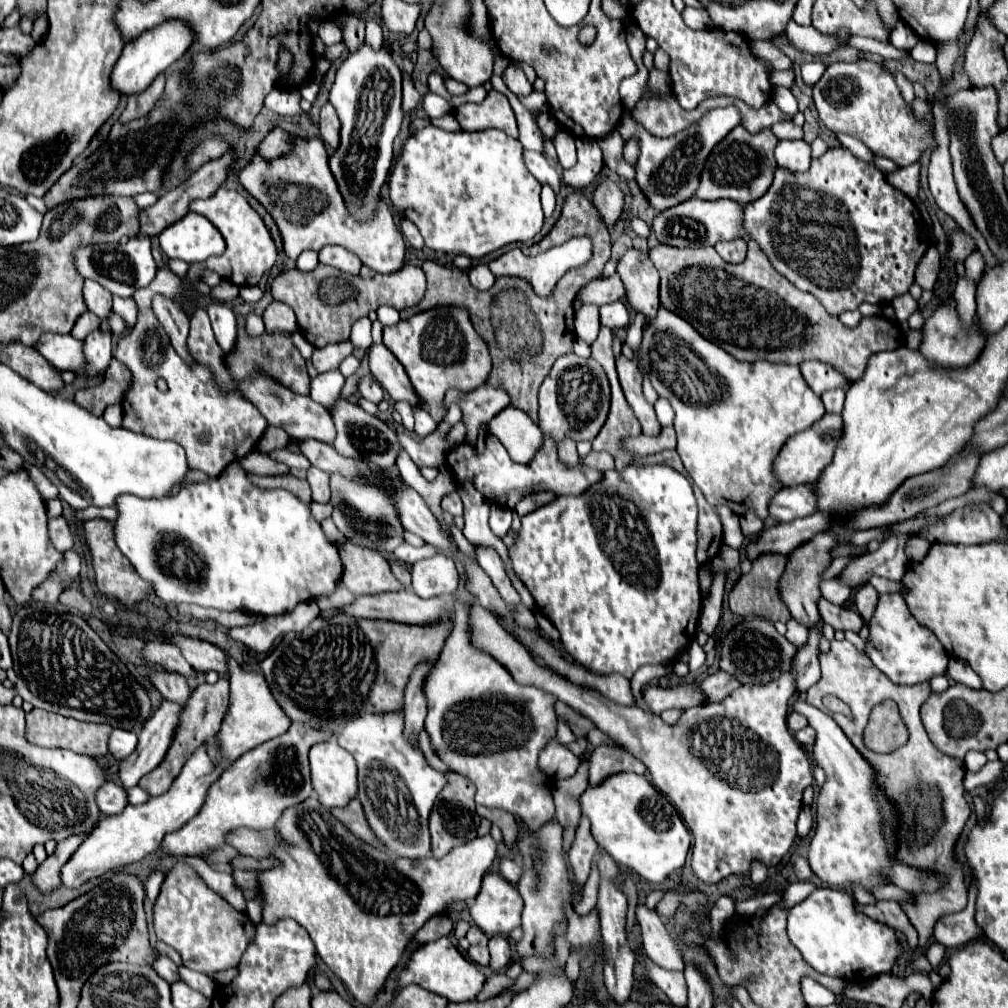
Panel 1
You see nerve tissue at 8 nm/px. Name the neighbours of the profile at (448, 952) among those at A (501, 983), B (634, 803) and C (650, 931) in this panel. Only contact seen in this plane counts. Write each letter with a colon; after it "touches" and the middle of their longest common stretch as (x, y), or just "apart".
A: touches (482, 986)
B: apart
C: apart

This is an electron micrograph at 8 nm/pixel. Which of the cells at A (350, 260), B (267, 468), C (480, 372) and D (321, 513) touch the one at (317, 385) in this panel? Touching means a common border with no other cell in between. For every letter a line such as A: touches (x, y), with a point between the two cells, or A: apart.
A: apart
B: apart
C: apart
D: apart

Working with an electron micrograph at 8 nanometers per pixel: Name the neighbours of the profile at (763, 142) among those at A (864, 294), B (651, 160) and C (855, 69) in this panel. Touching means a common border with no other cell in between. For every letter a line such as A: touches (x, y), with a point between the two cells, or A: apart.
A: touches (766, 190)
B: touches (709, 155)
C: apart

